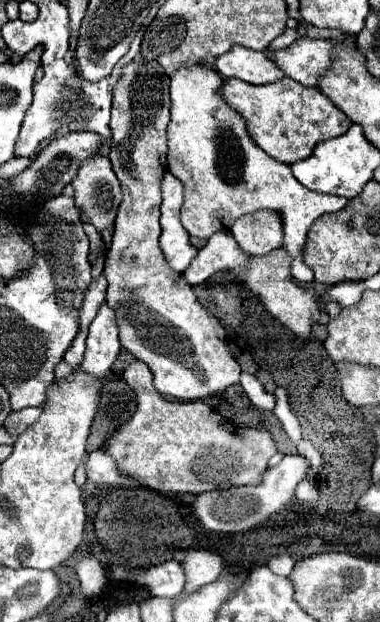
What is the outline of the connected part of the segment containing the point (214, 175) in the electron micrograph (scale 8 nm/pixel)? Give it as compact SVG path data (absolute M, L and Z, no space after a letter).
M191 64L181 66L170 78L170 122L167 127L167 168L171 174L175 174L183 186L185 186L185 202L181 206L181 224L191 236L197 238L209 238L213 232L229 228L235 218L241 218L249 212L255 212L259 208L269 208L281 212L283 228L285 228L285 240L283 248L291 252L293 264L291 272L295 280L313 280L313 270L303 262L303 246L305 246L305 234L309 232L311 224L327 214L327 212L339 212L349 200L343 196L331 196L331 194L317 194L309 188L303 188L295 176L291 176L291 166L283 164L265 152L259 150L251 134L247 132L247 122L243 122L243 116L239 116L237 110L233 110L225 98L219 94L225 80L219 76L219 72L207 64Z

